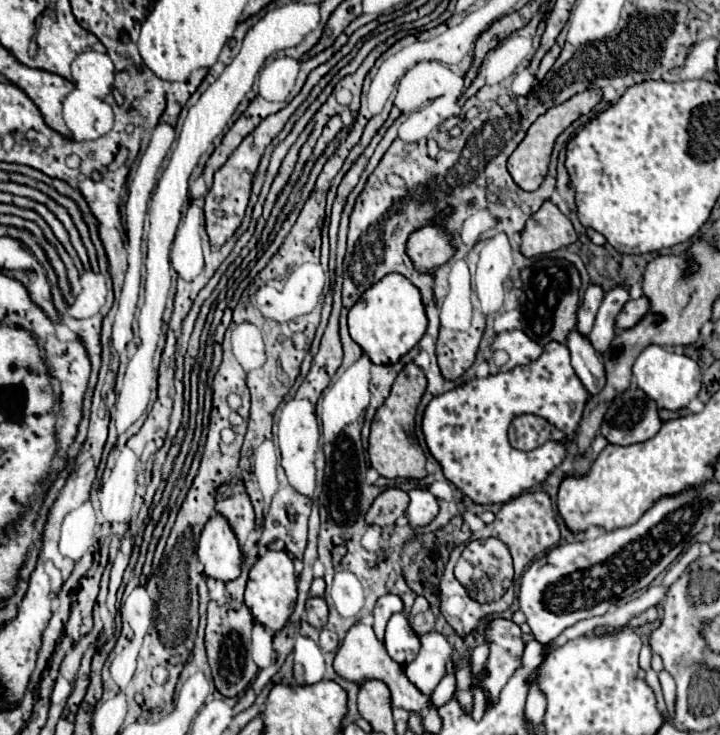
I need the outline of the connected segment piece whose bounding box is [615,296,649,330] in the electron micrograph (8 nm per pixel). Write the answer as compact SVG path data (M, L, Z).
M639 298L639 300L629 300L623 310L619 312L619 318L617 318L617 328L619 330L627 330L627 328L633 328L649 310L649 302L647 298Z

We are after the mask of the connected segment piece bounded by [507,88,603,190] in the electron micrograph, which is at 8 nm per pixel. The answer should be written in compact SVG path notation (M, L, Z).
M587 90L583 94L575 94L573 98L569 98L567 102L559 104L559 106L553 106L551 110L547 110L547 114L539 116L533 126L529 128L525 140L517 146L517 150L511 154L509 158L509 172L513 176L513 180L523 188L523 190L537 190L543 182L543 178L547 176L547 166L549 166L549 158L551 158L551 152L553 152L553 146L555 146L555 140L557 136L567 128L571 126L579 116L583 114L589 114L593 110L593 106L603 98L603 92L601 90Z

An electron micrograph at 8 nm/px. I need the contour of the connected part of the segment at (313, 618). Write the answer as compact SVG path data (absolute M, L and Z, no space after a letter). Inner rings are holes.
M309 594L305 602L305 612L307 612L307 622L315 628L323 628L328 621L329 609L325 598Z

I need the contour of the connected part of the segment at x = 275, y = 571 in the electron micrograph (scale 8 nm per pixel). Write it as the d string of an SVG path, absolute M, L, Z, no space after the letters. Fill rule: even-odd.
M269 550L265 556L261 556L255 562L255 566L249 572L245 604L249 606L253 618L259 624L277 632L285 626L285 622L293 614L295 600L297 600L297 576L295 576L295 568L293 568L293 558L285 550Z

